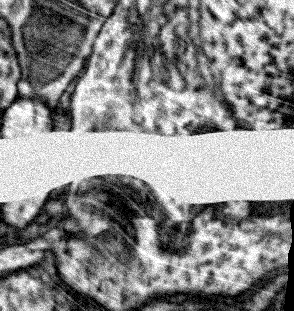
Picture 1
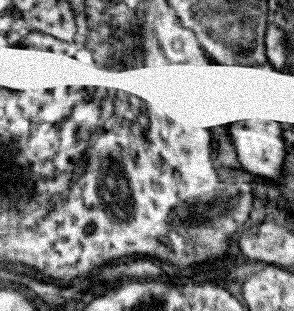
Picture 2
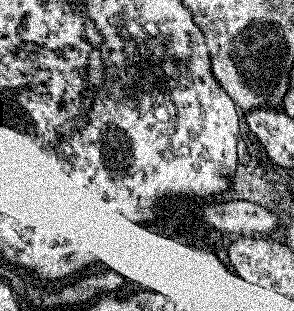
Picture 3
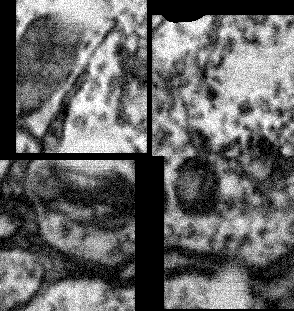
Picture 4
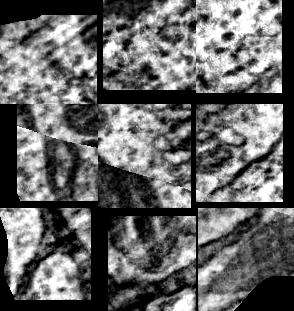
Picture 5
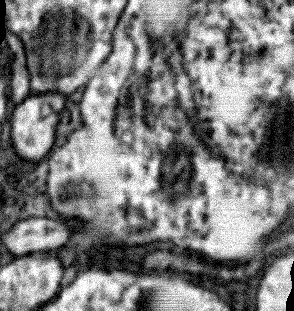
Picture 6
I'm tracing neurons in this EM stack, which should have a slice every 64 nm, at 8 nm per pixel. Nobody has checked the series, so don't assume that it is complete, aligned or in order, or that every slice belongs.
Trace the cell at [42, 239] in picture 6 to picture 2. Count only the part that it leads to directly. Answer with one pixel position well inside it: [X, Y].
[272, 243]

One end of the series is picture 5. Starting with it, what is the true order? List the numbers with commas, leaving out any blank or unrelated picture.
5, 4, 1, 2, 6, 3

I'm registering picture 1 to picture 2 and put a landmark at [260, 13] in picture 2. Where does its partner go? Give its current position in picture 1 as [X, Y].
[26, 42]

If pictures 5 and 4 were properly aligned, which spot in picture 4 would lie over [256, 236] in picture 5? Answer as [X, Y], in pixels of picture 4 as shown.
[63, 74]

